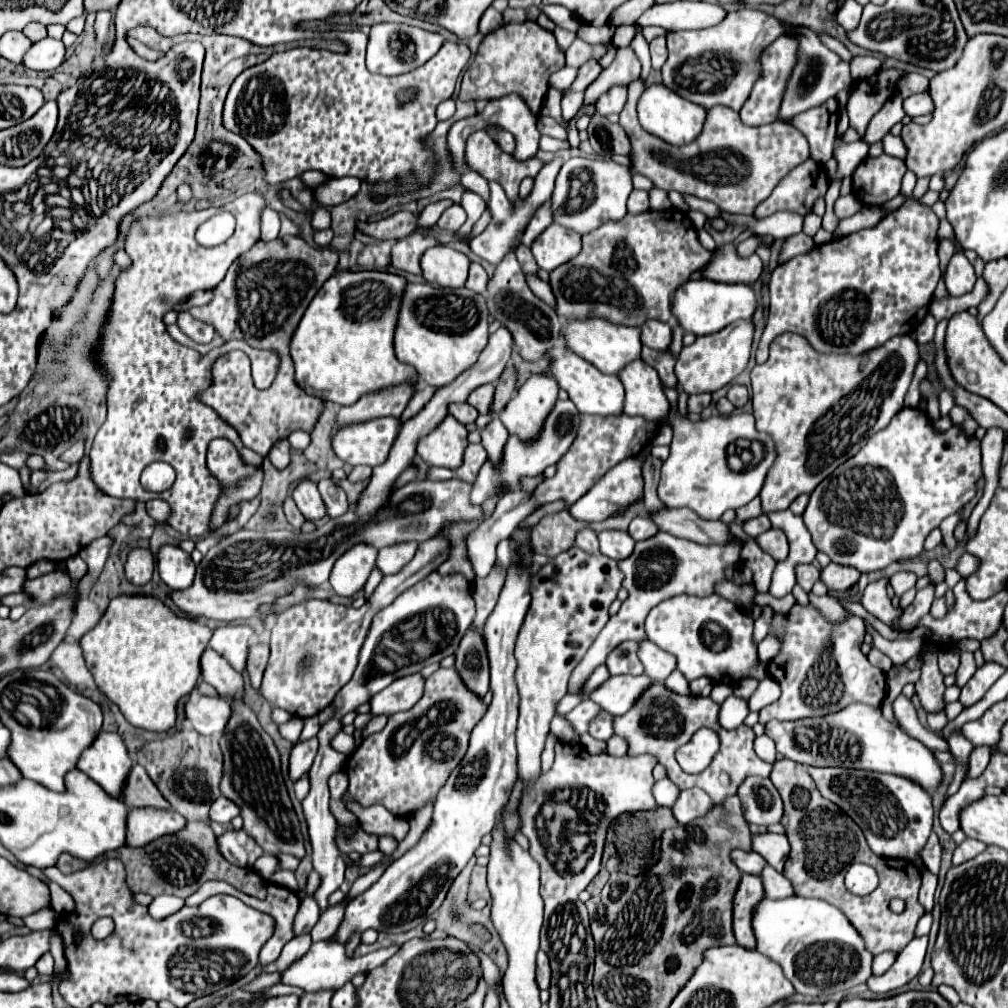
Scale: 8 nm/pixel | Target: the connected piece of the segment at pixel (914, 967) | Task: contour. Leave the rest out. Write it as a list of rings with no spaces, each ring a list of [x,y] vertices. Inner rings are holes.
[[[928,935],[914,937],[906,945],[906,949],[896,957],[896,963],[884,975],[880,975],[880,977],[872,975],[868,979],[870,991],[874,991],[874,993],[890,993],[894,989],[904,987],[914,977],[918,977],[920,969],[922,969],[922,963],[924,963],[926,947],[928,947]]]

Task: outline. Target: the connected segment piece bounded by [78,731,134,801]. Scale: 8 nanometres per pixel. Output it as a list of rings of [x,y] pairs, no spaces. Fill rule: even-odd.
[[[102,731],[96,741],[82,753],[78,769],[94,779],[110,797],[122,801],[122,787],[130,773],[132,759],[118,733]]]

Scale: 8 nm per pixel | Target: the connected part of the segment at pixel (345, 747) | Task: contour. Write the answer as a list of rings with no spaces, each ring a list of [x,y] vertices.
[[[344,731],[337,734],[337,740],[335,740],[336,751],[345,755],[351,754],[355,747],[355,740],[353,735],[348,735]]]

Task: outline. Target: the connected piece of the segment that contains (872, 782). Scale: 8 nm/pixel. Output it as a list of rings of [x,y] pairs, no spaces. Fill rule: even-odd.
[[[808,767],[808,773],[816,781],[818,791],[854,819],[878,857],[906,857],[910,861],[920,861],[920,851],[924,849],[934,823],[932,797],[920,785],[898,775],[858,769]]]

